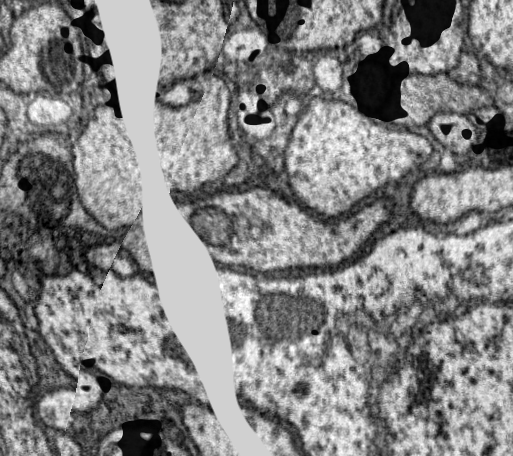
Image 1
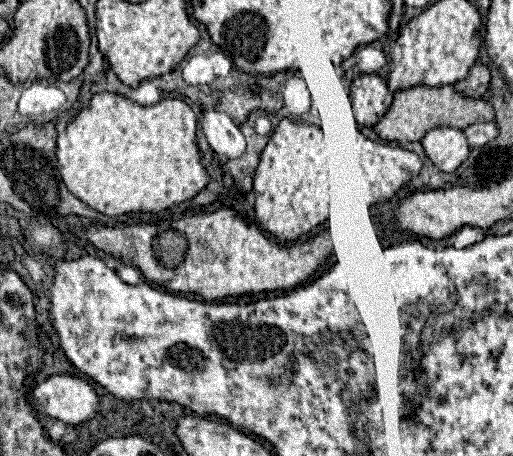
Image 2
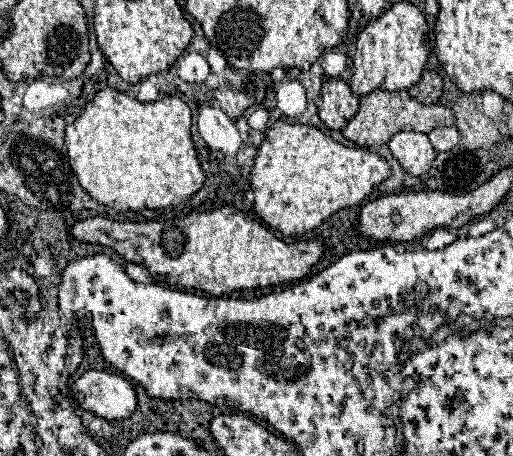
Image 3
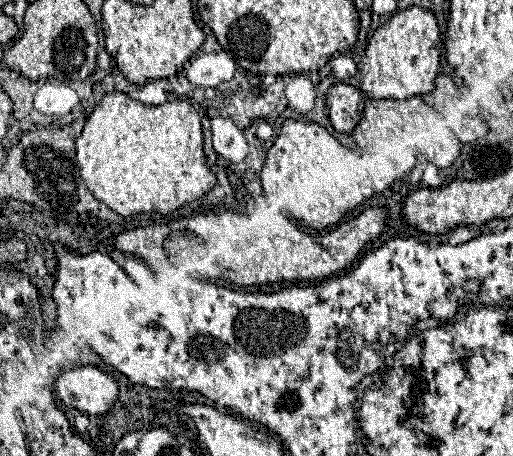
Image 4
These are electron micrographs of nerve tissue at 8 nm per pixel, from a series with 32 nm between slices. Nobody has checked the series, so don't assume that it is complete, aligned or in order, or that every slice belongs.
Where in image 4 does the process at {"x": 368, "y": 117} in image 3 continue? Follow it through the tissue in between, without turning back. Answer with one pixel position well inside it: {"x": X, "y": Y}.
{"x": 387, "y": 125}

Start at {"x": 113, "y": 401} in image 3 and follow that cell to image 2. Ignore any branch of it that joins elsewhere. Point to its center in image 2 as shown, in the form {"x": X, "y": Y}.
{"x": 71, "y": 400}

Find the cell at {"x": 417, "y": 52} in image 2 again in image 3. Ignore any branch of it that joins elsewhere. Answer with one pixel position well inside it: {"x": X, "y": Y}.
{"x": 392, "y": 51}

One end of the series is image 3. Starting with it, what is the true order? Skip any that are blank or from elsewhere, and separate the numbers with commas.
3, 2, 1, 4

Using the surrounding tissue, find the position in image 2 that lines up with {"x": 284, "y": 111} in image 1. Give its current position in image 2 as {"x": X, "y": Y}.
{"x": 254, "y": 131}

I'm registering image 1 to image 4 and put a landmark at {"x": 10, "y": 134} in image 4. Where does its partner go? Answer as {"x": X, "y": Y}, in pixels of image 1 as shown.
{"x": 7, "y": 144}

